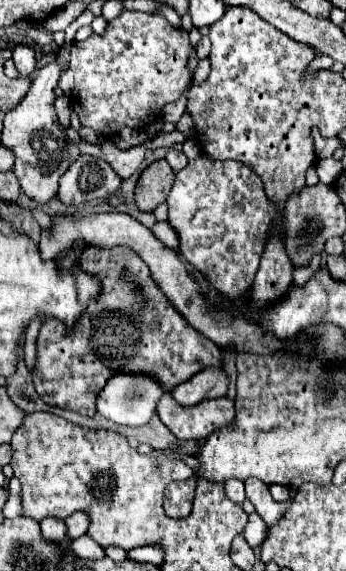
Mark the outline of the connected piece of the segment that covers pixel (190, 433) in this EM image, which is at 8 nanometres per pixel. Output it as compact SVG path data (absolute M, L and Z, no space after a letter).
M165 393L157 403L157 415L177 439L203 441L235 419L233 399L225 395L209 401L213 401L213 405L201 401L193 407L181 407L171 393Z

